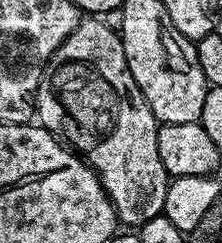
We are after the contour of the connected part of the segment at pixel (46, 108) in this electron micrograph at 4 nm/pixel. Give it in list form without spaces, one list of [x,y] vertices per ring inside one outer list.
[[[99,16],[81,19],[72,34],[56,48],[44,67],[44,78],[40,80],[36,92],[34,113],[43,128],[53,137],[63,139],[73,150],[79,151],[99,175],[121,226],[139,227],[163,214],[170,178],[166,167],[162,167],[162,155],[158,155],[158,122],[138,83],[134,83],[134,75],[130,75],[119,32],[111,30]]]

